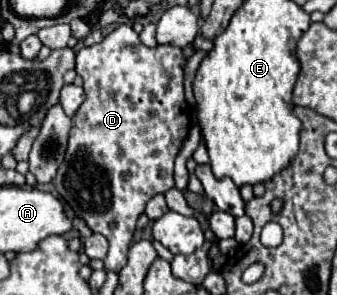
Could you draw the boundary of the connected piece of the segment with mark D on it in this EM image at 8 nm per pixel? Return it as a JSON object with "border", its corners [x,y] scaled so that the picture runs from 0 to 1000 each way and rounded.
{"border":[[[386,85],[344,92],[303,146],[249,159],[226,180],[226,247],[249,268],[255,336],[214,397],[202,512],[160,600],[160,627],[220,722],[243,736],[279,790],[303,790],[326,817],[326,851],[309,878],[315,919],[356,925],[374,898],[374,858],[398,803],[404,749],[415,722],[427,722],[433,688],[457,661],[487,661],[516,634],[516,539],[564,431],[540,295],[540,220],[552,220],[552,193],[534,159],[433,159]]]}

